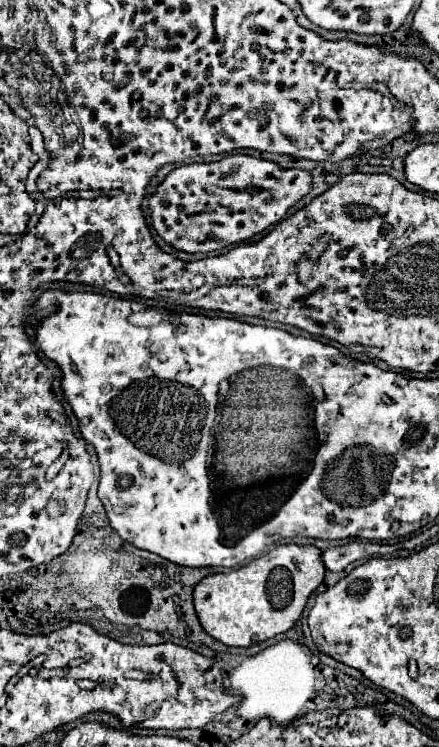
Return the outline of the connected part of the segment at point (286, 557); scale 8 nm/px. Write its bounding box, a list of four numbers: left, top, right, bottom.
[194,544,326,646]

